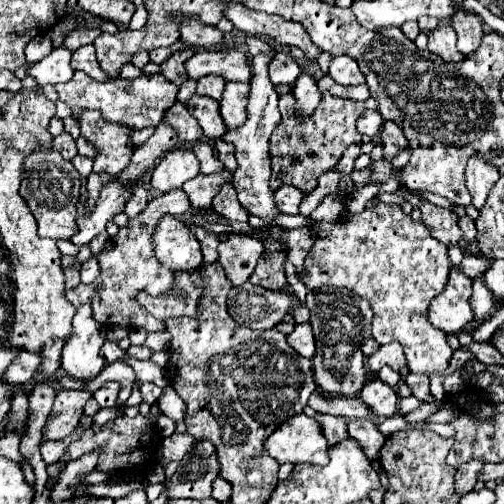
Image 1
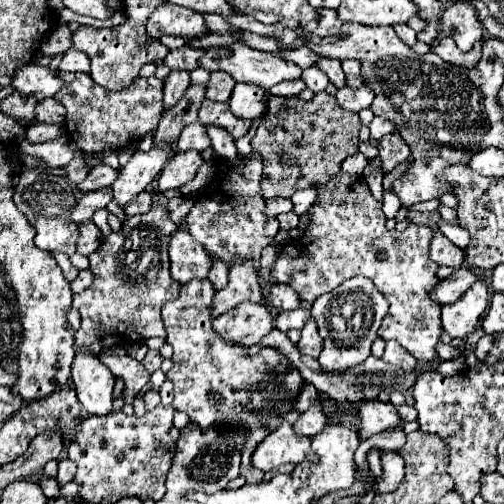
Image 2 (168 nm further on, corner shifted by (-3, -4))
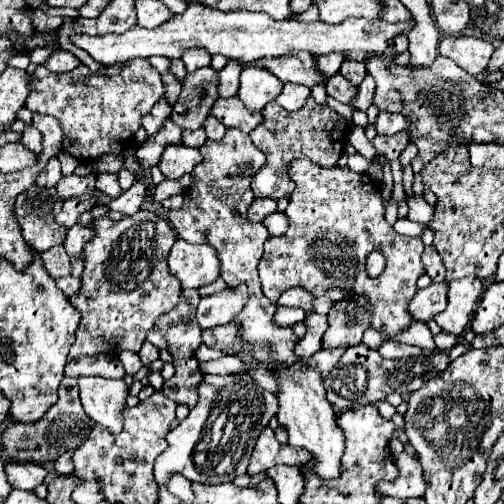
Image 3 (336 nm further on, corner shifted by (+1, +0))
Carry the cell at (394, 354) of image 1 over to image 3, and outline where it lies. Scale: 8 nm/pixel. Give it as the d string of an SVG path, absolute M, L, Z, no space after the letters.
M386 339L378 351L384 359L404 359L404 357L416 357L416 355L422 353L420 347L402 345L402 343L396 343L396 341L390 341L390 339Z

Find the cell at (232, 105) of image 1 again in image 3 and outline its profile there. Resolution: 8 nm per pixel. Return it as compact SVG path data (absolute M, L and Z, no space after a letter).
M246 67L240 75L238 97L246 103L246 109L262 111L270 101L276 101L282 85L284 83L278 81L278 77L274 77L270 71L262 67Z

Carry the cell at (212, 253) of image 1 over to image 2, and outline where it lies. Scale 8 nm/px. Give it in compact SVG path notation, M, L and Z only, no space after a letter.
M212 257L212 267L210 267L210 273L208 273L214 289L222 289L226 287L228 283L228 267L222 265L222 261L216 261L216 257Z

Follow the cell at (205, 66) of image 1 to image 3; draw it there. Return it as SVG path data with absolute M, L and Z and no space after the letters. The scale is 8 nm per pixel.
M298 53L298 55L282 55L282 57L270 57L260 59L252 65L260 65L274 73L282 83L296 83L312 89L318 83L324 83L324 77L318 73L318 67L314 65L312 53Z

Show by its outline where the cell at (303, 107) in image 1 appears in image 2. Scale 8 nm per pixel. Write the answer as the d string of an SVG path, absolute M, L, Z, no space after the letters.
M318 67L304 69L304 71L302 71L302 81L306 83L306 87L308 87L312 93L324 91L326 85L328 85L328 77L326 77L326 73L322 73Z

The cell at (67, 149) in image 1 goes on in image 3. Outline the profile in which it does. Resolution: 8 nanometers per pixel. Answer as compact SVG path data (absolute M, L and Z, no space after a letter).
M52 157L46 165L46 169L38 175L36 179L36 185L38 187L56 187L56 183L60 181L62 173L60 173L60 161L56 157Z

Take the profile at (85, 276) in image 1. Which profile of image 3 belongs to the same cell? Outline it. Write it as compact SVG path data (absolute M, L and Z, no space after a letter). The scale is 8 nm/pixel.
M68 275L68 277L58 279L58 281L56 281L56 287L58 287L66 297L72 297L72 295L78 293L78 289L80 289L80 279Z

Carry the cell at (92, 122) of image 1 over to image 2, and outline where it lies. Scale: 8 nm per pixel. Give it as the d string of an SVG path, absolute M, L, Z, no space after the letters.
M100 163L100 165L96 165L90 173L88 173L88 177L78 185L78 189L80 191L96 191L96 189L102 189L102 187L108 187L108 185L112 185L112 181L118 177L118 169L112 169L110 165L104 165L104 163Z

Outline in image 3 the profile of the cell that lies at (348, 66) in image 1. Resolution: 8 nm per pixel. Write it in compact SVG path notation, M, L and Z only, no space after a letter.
M346 59L346 61L342 63L342 67L340 67L340 73L342 73L348 81L352 81L352 85L360 85L362 79L364 79L364 75L366 75L366 67L364 67L364 63L360 63L360 61Z

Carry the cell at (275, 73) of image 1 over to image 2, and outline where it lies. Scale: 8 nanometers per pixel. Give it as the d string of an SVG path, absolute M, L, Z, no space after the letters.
M298 79L298 81L286 81L286 83L278 83L270 89L272 95L284 95L284 97L292 97L292 95L298 95L306 85Z

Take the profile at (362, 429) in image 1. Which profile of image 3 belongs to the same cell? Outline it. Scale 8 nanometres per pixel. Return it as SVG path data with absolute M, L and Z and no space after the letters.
M402 453L396 457L396 465L400 471L400 477L394 483L382 481L378 485L380 493L398 497L398 499L408 499L408 497L424 497L426 493L426 481L422 475L422 465L416 457L410 457L408 453Z

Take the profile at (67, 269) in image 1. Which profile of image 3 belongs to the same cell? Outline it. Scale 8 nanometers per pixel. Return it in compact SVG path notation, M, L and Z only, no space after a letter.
M62 245L50 247L48 251L40 253L40 259L42 259L44 267L46 267L46 273L50 273L52 279L70 275L70 257L68 257L68 253L66 253L66 249Z

